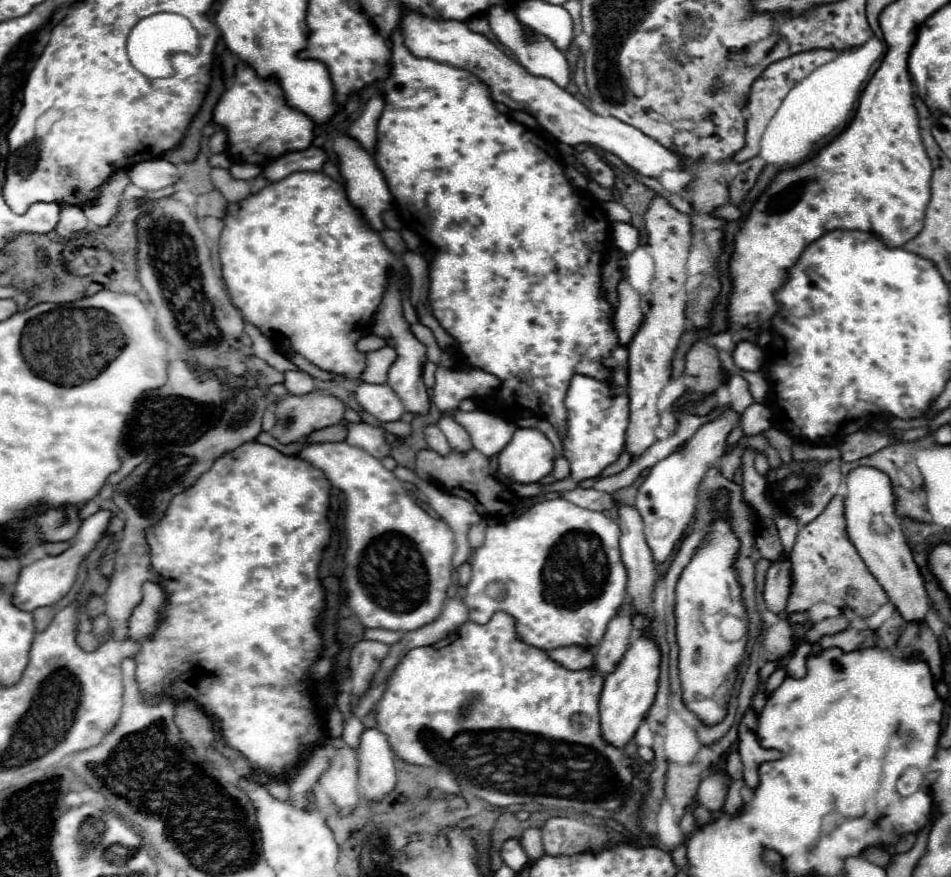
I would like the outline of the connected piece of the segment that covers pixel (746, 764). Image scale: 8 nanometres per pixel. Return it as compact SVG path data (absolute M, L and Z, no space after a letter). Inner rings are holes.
M749 708L738 726L738 751L743 762L743 778L749 788L755 788L759 782L759 772L757 772L759 764L765 762L765 758L779 756L775 750L761 748L757 734L755 734L755 726L757 726L757 716L753 708Z

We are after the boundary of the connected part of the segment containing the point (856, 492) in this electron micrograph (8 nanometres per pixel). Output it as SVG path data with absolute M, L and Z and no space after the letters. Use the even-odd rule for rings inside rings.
M857 466L847 476L847 496L845 496L845 522L847 522L847 536L857 548L859 556L871 570L871 574L877 578L877 582L887 592L889 600L895 604L895 608L901 612L903 620L907 622L921 622L925 620L931 602L925 592L925 580L921 576L919 566L913 560L911 546L907 542L901 518L895 514L895 494L891 478L873 468L873 466ZM875 514L883 514L885 522L891 526L889 534L877 534L871 528L871 520Z

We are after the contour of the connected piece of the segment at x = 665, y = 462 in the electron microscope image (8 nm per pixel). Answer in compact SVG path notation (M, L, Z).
M715 406L715 418L705 422L685 444L681 444L673 454L657 462L645 482L641 484L635 508L641 512L645 522L645 538L653 552L655 562L665 562L671 556L673 544L683 536L683 530L693 518L697 504L697 490L709 468L717 464L717 460L725 454L725 442L729 432L741 422L741 414L731 410L729 406Z

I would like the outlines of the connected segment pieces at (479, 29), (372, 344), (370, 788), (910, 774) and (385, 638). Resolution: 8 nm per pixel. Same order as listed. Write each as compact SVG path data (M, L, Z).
M475 16L475 18L467 20L467 26L469 26L473 32L483 34L485 38L489 38L493 44L499 44L499 42L497 42L497 38L495 38L495 36L493 36L493 32L491 32L491 26L489 26L487 18L479 18L479 16Z
M373 334L371 336L365 336L365 338L361 338L357 342L357 350L359 352L371 352L371 350L377 350L381 346L385 346L385 340L379 338L379 336L373 336Z
M365 728L357 746L359 788L367 800L381 800L395 788L395 754L387 736Z
M907 768L901 776L899 776L899 782L897 782L897 788L903 796L909 796L913 792L917 792L923 784L923 772L917 770L917 768Z
M367 628L367 630L363 632L363 638L367 638L367 640L379 640L379 642L385 642L385 644L395 644L395 642L401 638L401 632L371 630L371 628Z

